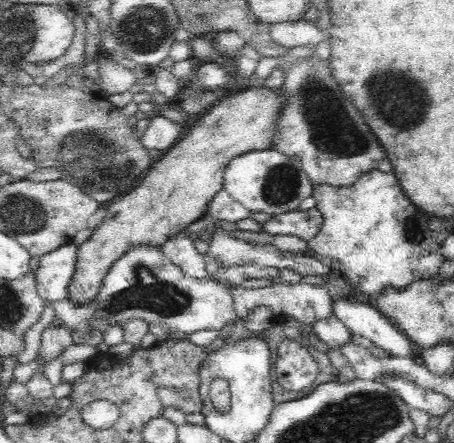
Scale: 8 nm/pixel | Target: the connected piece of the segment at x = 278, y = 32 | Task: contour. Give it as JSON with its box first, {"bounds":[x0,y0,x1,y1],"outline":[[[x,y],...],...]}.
{"bounds":[269,19,328,48],"outline":[[[300,19],[294,22],[270,25],[269,34],[272,43],[296,48],[298,46],[314,46],[326,39],[328,30],[316,27],[312,21]]]}

